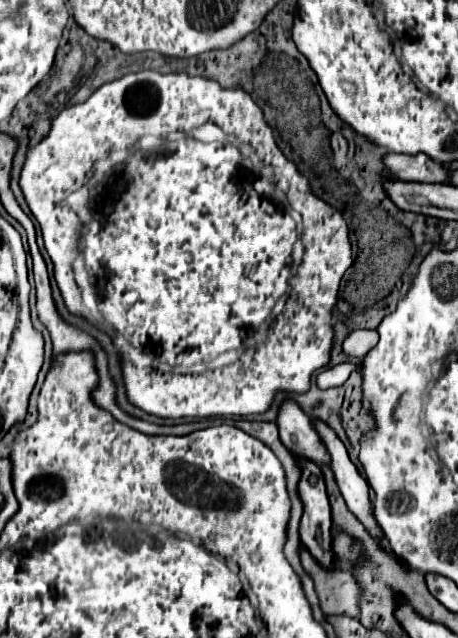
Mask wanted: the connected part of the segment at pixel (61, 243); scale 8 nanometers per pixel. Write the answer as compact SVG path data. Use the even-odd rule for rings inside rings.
M139 69L139 71L133 71L133 73L128 73L128 74L126 74L126 75L123 75L123 77L121 77L121 79L117 79L117 81L111 81L111 83L107 83L107 85L101 85L101 87L99 87L99 89L97 89L97 91L95 91L95 93L93 93L93 95L91 95L91 97L89 97L89 99L87 99L87 101L83 101L83 103L79 103L79 105L73 105L73 107L67 107L67 109L63 109L63 111L61 111L61 113L59 113L59 115L57 115L57 117L55 117L55 119L53 119L53 121L51 121L51 131L49 131L49 133L47 133L47 139L41 139L41 141L39 141L39 143L37 143L37 145L33 145L33 147L31 147L31 149L29 149L29 151L27 151L27 157L25 157L25 165L23 165L23 171L21 171L21 179L19 179L19 185L21 185L21 191L23 191L23 195L25 195L25 201L27 201L27 205L29 205L29 209L31 209L31 213L33 213L33 217L35 217L35 219L37 219L37 221L39 221L39 225L41 225L41 231L43 231L43 239L45 239L45 249L47 249L47 253L49 253L49 257L51 257L51 261L53 261L53 265L55 265L55 269L53 269L53 273L54 273L54 277L55 277L55 281L57 281L57 285L59 285L59 291L61 291L61 297L63 297L63 301L65 301L65 305L67 305L67 309L69 309L69 313L71 313L71 315L81 315L81 317L85 317L85 310L86 310L86 311L87 311L87 315L88 315L88 317L89 317L89 318L88 318L88 319L86 319L86 320L88 320L88 321L89 321L89 322L90 322L90 323L91 323L91 324L93 324L93 325L94 325L94 326L95 326L95 327L97 327L97 328L98 328L98 329L100 329L100 330L102 330L102 331L103 331L103 332L104 332L104 333L106 333L106 334L107 334L107 335L109 335L109 336L110 336L110 337L111 337L111 338L112 338L112 340L113 340L113 343L114 343L114 345L115 345L115 346L116 346L116 347L117 347L117 349L118 349L118 351L119 351L119 353L120 353L120 355L121 355L121 367L122 367L122 375L123 375L123 383L124 383L124 384L125 384L125 388L126 388L126 395L127 395L127 398L128 398L128 401L129 401L129 402L130 402L130 403L131 403L131 404L132 404L132 405L134 405L134 406L137 406L137 407L139 407L139 408L140 408L140 409L143 409L143 411L145 411L145 412L146 412L146 413L148 413L148 414L151 414L151 415L155 415L155 417L161 417L161 419L181 419L181 417L193 417L193 419L201 419L201 417L223 417L223 418L225 418L225 417L226 417L226 418L229 418L229 417L232 417L232 416L235 416L235 415L237 415L237 416L239 416L239 417L247 417L247 415L257 415L257 413L265 413L265 411L269 411L269 407L271 407L271 405L273 405L273 399L275 399L275 395L277 395L277 393L305 393L305 391L309 391L309 387L311 387L311 377L313 377L313 371L317 371L317 369L321 369L321 367L327 367L327 365L329 365L329 361L331 361L331 349L333 349L333 343L335 343L335 329L333 329L333 321L331 321L331 319L333 319L333 307L335 307L335 305L337 305L337 301L339 301L339 285L341 285L341 279L343 279L343 275L345 275L345 271L347 271L347 269L349 269L349 267L351 267L351 265L353 265L353 255L351 255L351 243L349 243L349 227L347 227L347 223L345 223L345 219L343 219L343 215L341 215L341 211L333 211L333 207L329 207L329 203L325 203L325 201L323 201L323 199L319 199L319 197L317 197L317 195L313 195L313 191L311 191L311 187L309 187L309 179L307 179L307 177L305 177L305 175L301 175L301 171L297 171L297 165L295 165L295 163L293 163L293 161L289 161L289 159L285 159L285 155L283 155L283 151L281 151L281 149L279 149L279 147L277 147L277 143L275 143L275 139L273 139L273 129L271 129L271 127L269 127L269 123L265 123L265 117L263 117L263 111L261 111L261 107L259 107L259 105L257 105L257 103L255 103L255 101L253 101L253 99L251 99L251 95L249 95L249 93L247 93L247 91L243 91L243 87L241 87L241 85L237 85L237 87L231 87L231 89L225 89L225 87L221 87L221 85L219 85L219 83L217 83L217 81L215 81L215 79L207 79L207 77L191 77L191 75L187 75L187 73L165 73L165 75L161 75L161 73L157 73L157 71L149 71L149 69ZM139 137L145 137L145 151L141 151L141 149L137 149L137 151L135 151L135 153L133 153L133 155L131 155L131 157L129 157L129 159L127 159L127 161L125 161L125 160L126 160L126 159L125 159L125 157L124 157L124 155L123 155L123 153L122 153L122 152L121 152L121 150L114 150L114 151L113 151L113 152L112 152L112 153L111 153L111 154L110 154L110 156L109 156L109 157L107 157L107 158L104 158L104 159L102 159L102 160L99 160L99 161L96 161L96 162L95 162L95 163L94 163L94 167L93 167L93 168L94 168L94 169L93 169L93 172L92 172L92 173L91 173L91 174L90 174L90 176L89 176L89 180L90 180L90 181L92 181L92 180L93 180L93 179L95 179L95 178L105 178L105 179L103 179L103 181L113 181L113 183L103 183L103 185L101 185L101 191L97 191L97 197L93 197L93 201L91 201L91 211L95 211L95 213L97 213L97 220L96 220L96 218L95 218L95 217L93 217L93 218L92 218L92 219L91 219L91 221L90 221L90 222L89 222L89 224L84 224L84 226L83 226L83 225L81 225L81 221L79 221L79 219L77 219L77 215L75 215L75 213L73 213L73 211L69 211L69 209L61 209L61 207L59 207L59 201L63 201L63 199L65 199L65 197L67 197L67 195L69 195L69 193L71 193L71 191L75 191L75 189L77 189L77 187L81 187L81 185L83 185L83 183L85 183L85 175L87 175L87 173L89 173L89 171L91 171L91 163L93 163L93 161L95 161L95 159L97 159L97 157L105 157L105 147L127 147L127 145L133 145L133 143L137 143L137 139L139 139ZM88 291L89 291L89 292L90 292L90 293L93 293L93 294L95 294L95 296L96 296L96 297L97 297L97 299L98 299L98 301L99 301L99 308L98 308L98 304L87 304L87 295L88 295ZM277 315L279 315L279 317L277 317L277 323L275 323L275 325L273 325L273 331L271 331L271 335L269 335L269 339L267 339L267 343L265 343L265 345L261 345L261 347L259 347L259 349L249 349L249 351L247 351L247 353L245 353L245 351L243 351L243 349L246 349L246 346L244 346L244 343L243 343L243 342L244 342L244 341L243 341L243 339L244 339L244 337L246 337L246 336L248 336L248 334L257 334L257 333L258 333L258 334L264 334L264 336L265 336L265 335L266 335L266 334L267 334L267 332L268 332L268 328L269 328L269 323L270 323L270 321L271 321L271 324L272 324L272 323L273 323L273 321L274 321L274 319L275 319L275 316L277 316ZM154 361L159 361L159 363L167 363L167 365L171 365L171 367L172 367L172 368L171 368L171 369L173 369L173 368L174 368L174 367L177 367L177 365L181 365L181 367L187 367L187 368L191 368L191 367L193 367L193 365L195 365L195 363L207 363L207 367L206 367L206 370L205 370L205 372L203 372L203 373L201 373L201 375L198 375L198 374L196 374L196 373L193 373L193 372L187 372L187 373L185 373L185 374L175 374L175 373L161 373L161 371L159 371L159 369L157 369L157 364L156 364L156 363L154 363Z

